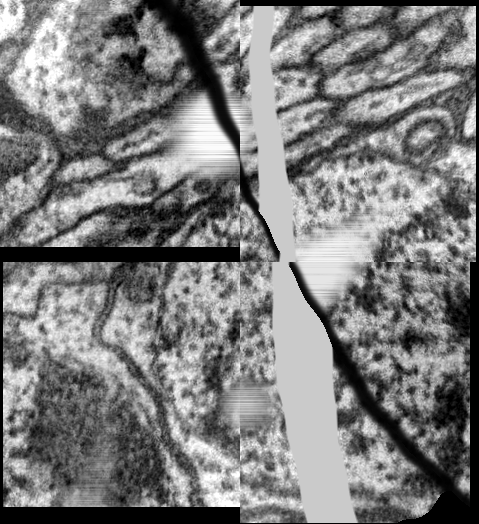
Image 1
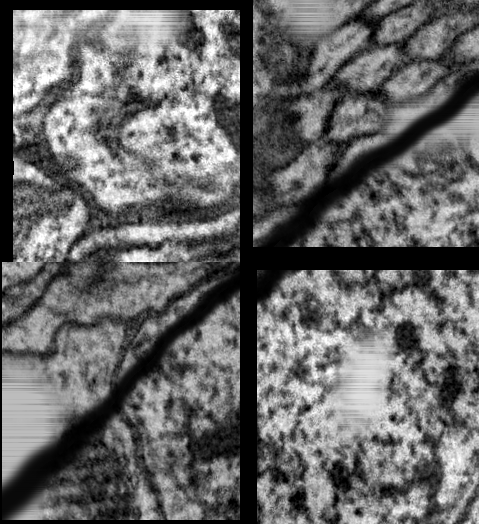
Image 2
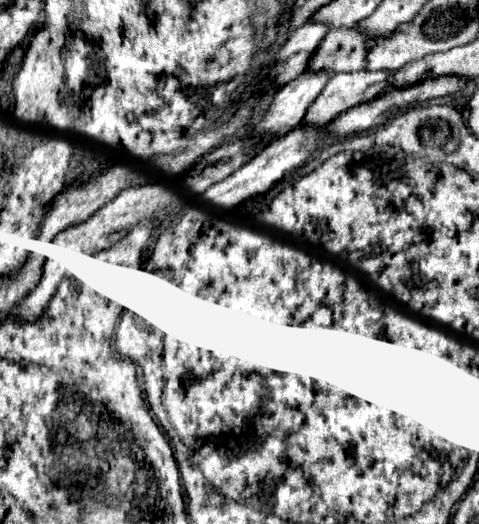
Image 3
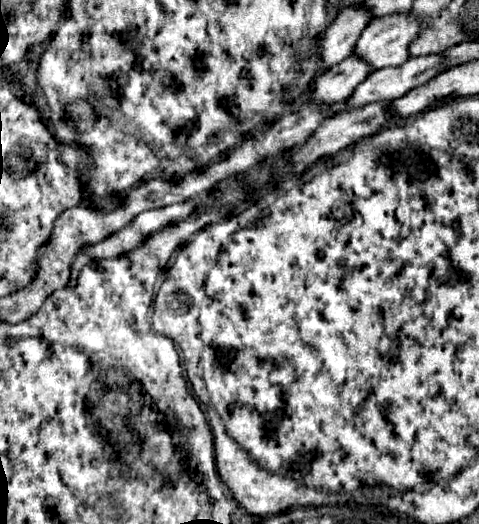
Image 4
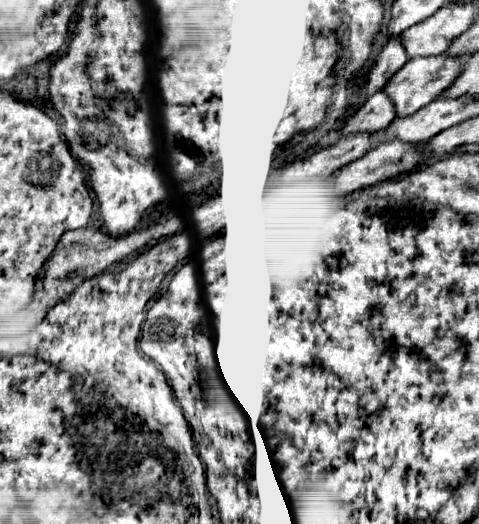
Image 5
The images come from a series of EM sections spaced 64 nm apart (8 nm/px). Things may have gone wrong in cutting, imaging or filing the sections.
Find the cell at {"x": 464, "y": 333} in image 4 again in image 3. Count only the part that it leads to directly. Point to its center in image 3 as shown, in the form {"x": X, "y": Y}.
{"x": 345, "y": 307}

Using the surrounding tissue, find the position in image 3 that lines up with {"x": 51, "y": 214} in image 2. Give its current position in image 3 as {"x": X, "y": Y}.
{"x": 46, "y": 151}

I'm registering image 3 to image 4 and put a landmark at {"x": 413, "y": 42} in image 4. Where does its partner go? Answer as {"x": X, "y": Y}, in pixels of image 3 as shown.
{"x": 383, "y": 45}

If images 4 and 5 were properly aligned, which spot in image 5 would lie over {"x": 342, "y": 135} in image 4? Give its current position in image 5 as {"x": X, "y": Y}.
{"x": 344, "y": 183}

